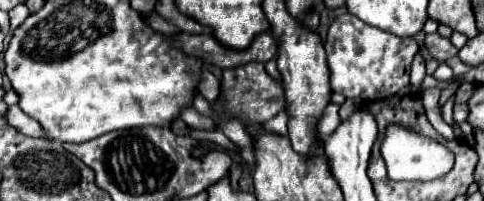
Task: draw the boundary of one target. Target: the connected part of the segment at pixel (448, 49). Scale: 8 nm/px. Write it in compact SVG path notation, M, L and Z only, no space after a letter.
M439 33L427 35L425 37L425 45L429 47L429 53L437 59L437 61L447 61L449 57L457 55L457 47L451 43L451 39L441 37Z

